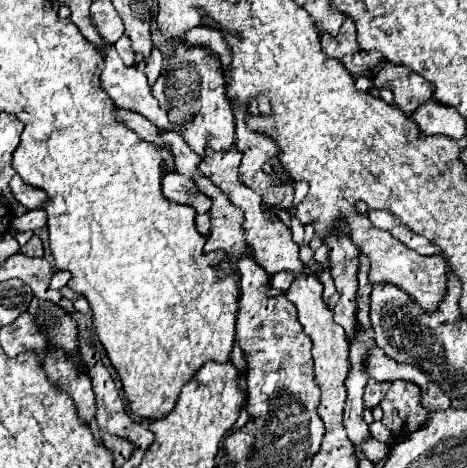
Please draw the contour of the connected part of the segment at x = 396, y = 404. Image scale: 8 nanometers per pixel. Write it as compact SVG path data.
M394 382L382 402L382 410L382 422L398 438L416 432L428 420L430 414L422 408L420 388L414 382Z

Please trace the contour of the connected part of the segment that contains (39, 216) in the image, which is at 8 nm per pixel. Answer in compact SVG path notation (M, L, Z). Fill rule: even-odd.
M30 210L28 214L20 216L20 218L12 218L10 230L12 232L22 232L22 230L38 230L46 226L46 214L44 210Z

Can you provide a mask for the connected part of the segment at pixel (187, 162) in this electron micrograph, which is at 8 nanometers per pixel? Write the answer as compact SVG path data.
M160 132L160 134L172 146L172 156L176 160L176 172L192 176L198 170L200 156L196 156L196 152L184 142L184 138L180 138L180 134L176 132Z

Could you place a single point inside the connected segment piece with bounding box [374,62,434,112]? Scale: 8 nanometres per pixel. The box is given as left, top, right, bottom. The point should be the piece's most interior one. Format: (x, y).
(410, 90)

